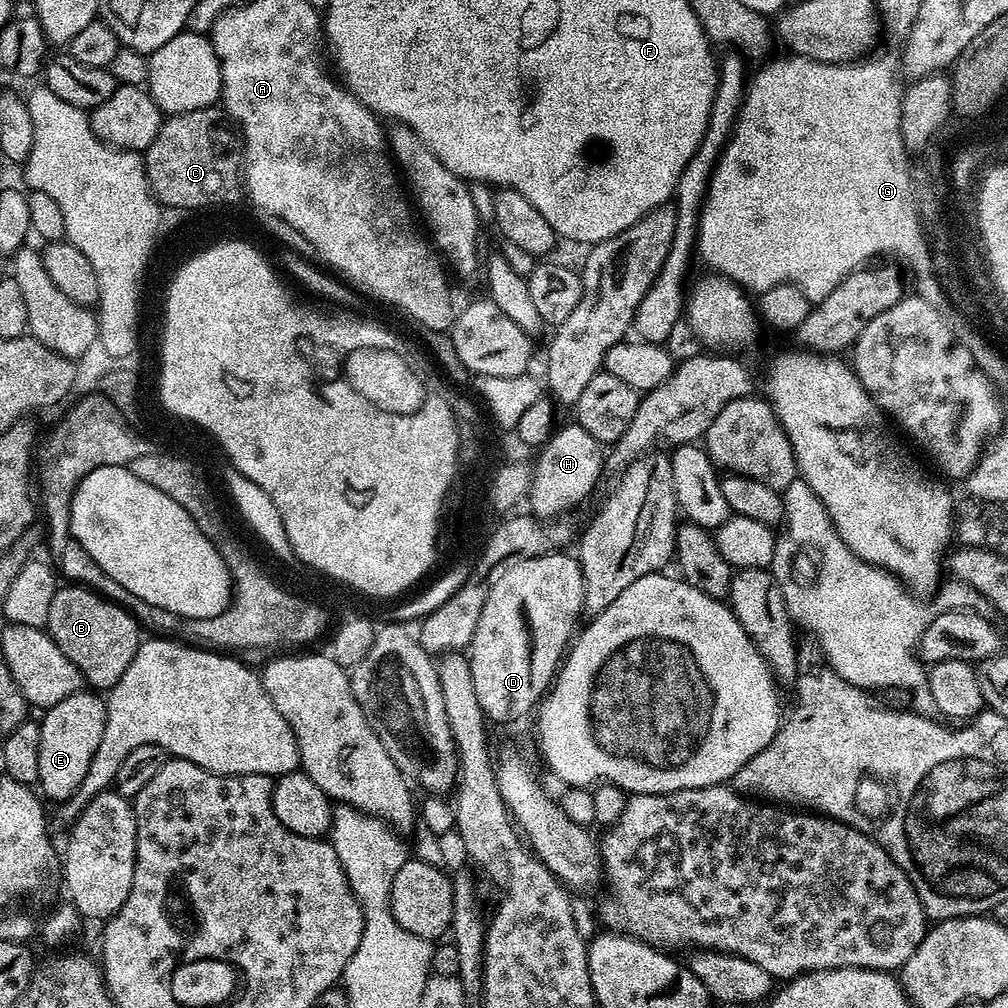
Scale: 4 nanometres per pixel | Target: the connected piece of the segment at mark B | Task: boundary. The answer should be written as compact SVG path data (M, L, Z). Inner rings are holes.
M57 587L54 602L50 602L46 631L93 689L111 690L118 678L126 674L126 666L134 662L134 654L138 654L142 643L141 625L131 612L91 588L66 587L70 588Z

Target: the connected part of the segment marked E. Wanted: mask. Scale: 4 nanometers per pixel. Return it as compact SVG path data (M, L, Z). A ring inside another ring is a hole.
M81 690L47 709L43 716L44 720L39 721L42 742L38 742L38 788L49 801L63 802L73 796L82 778L86 778L90 758L94 758L98 742L102 742L106 700L95 691Z

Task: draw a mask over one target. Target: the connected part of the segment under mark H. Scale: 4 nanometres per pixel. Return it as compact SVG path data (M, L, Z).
M575 422L557 427L552 437L539 449L540 458L534 463L532 486L526 501L531 515L537 518L560 518L576 508L596 488L600 471L606 468L606 452L594 438Z

